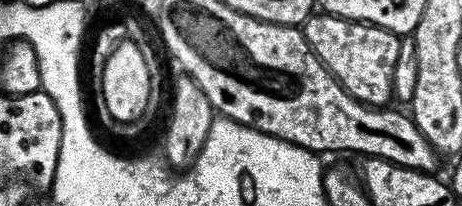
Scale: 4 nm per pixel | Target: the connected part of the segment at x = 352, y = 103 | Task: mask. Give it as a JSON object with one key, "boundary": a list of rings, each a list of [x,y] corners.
{"boundary":[[[234,16],[234,22],[228,22],[228,24],[234,24],[230,30],[222,30],[222,36],[218,36],[218,38],[224,38],[224,42],[226,44],[232,44],[232,42],[236,42],[236,40],[230,40],[230,36],[240,36],[240,42],[242,40],[246,40],[246,34],[248,34],[248,50],[252,50],[252,54],[260,60],[260,62],[264,62],[264,64],[274,64],[274,66],[284,66],[284,102],[280,102],[280,100],[274,100],[274,98],[268,98],[268,96],[262,96],[262,94],[256,94],[256,92],[252,92],[250,88],[246,88],[246,86],[238,86],[238,84],[234,84],[234,80],[230,80],[230,86],[228,86],[228,80],[226,80],[226,86],[224,86],[224,78],[218,74],[218,76],[214,76],[214,74],[210,74],[212,70],[208,68],[208,66],[204,66],[204,70],[194,70],[194,74],[191,76],[192,80],[198,84],[201,88],[202,93],[206,94],[206,98],[209,99],[209,102],[212,103],[213,109],[222,111],[224,114],[231,114],[230,119],[234,122],[238,122],[239,124],[245,124],[248,128],[256,128],[259,132],[264,132],[268,136],[277,136],[278,139],[284,140],[287,144],[294,144],[298,148],[306,148],[309,152],[313,154],[321,154],[320,152],[361,152],[361,157],[364,158],[375,158],[378,160],[386,160],[389,164],[395,164],[398,168],[413,168],[414,170],[418,170],[419,172],[427,172],[429,174],[435,173],[436,169],[436,159],[438,159],[438,153],[435,148],[432,147],[431,142],[429,142],[424,135],[421,134],[419,130],[416,128],[416,123],[411,118],[411,115],[407,111],[404,112],[395,112],[392,109],[392,106],[373,106],[371,104],[361,104],[359,100],[356,100],[352,97],[345,88],[337,82],[334,77],[330,74],[330,70],[326,70],[326,66],[322,61],[314,54],[314,50],[310,45],[308,45],[308,39],[304,37],[303,31],[299,27],[290,25],[290,24],[271,24],[270,22],[266,22],[265,20],[259,20],[258,18],[254,18],[253,16],[248,16],[248,28],[244,28],[244,24],[240,22],[236,22],[236,16]]]}

